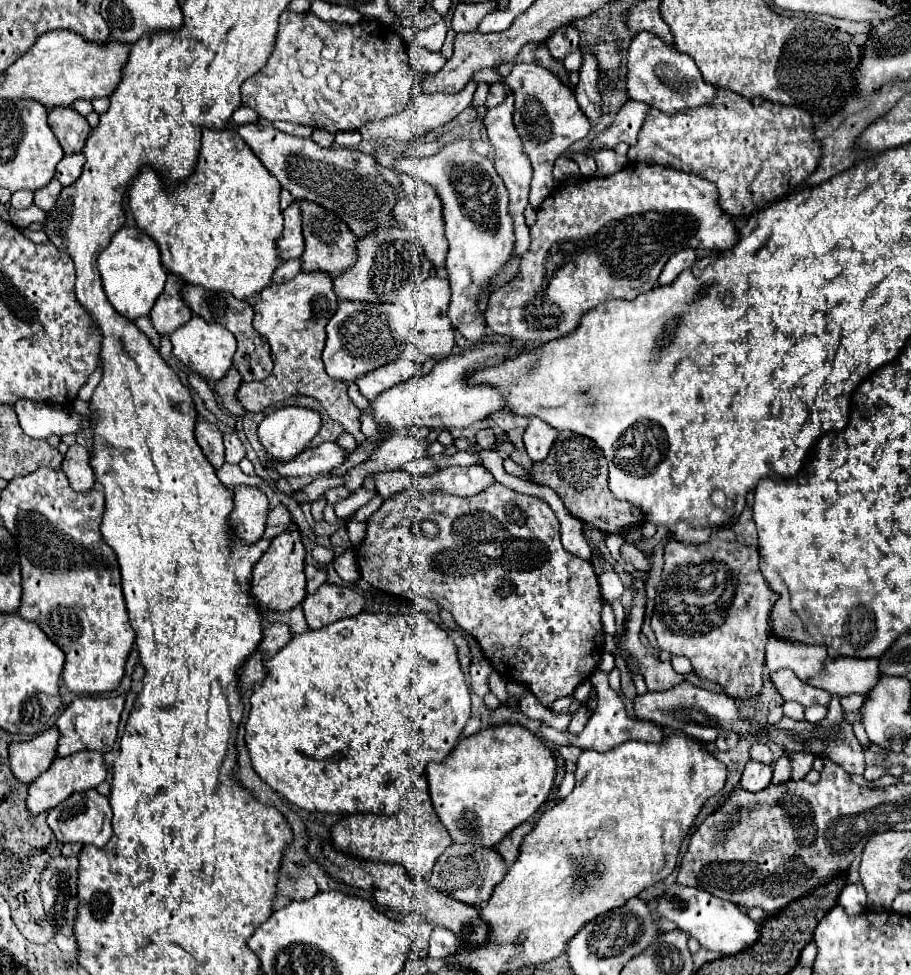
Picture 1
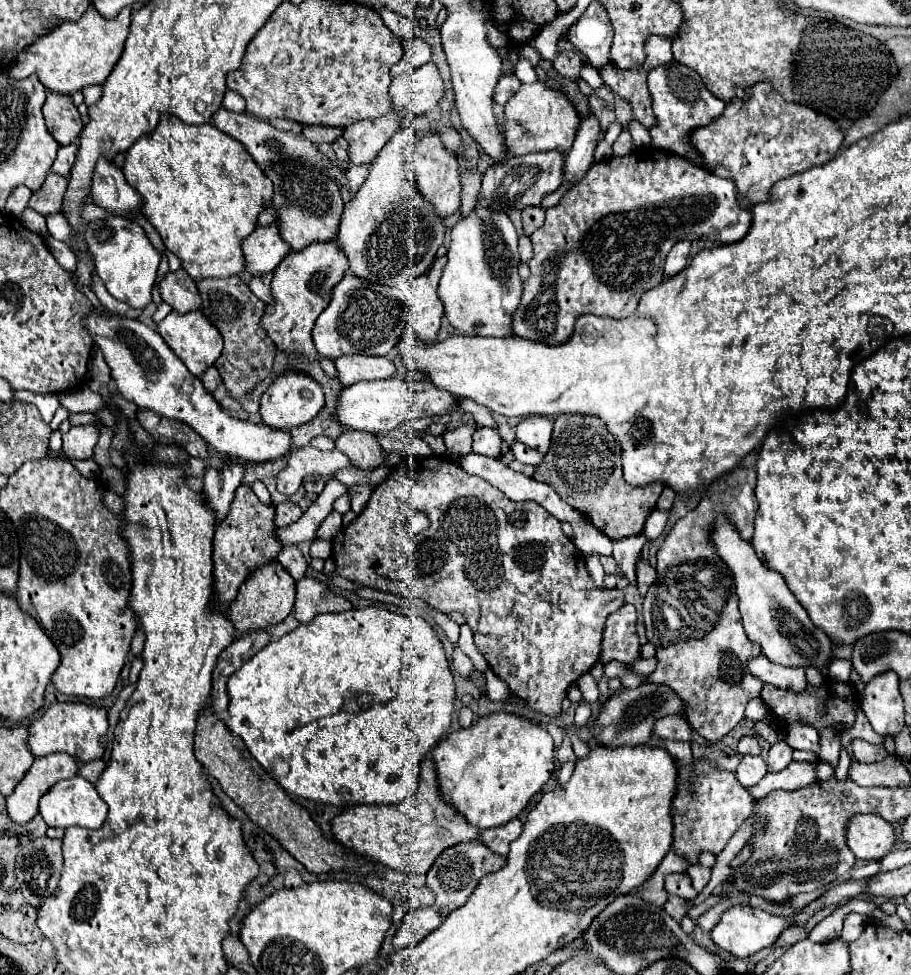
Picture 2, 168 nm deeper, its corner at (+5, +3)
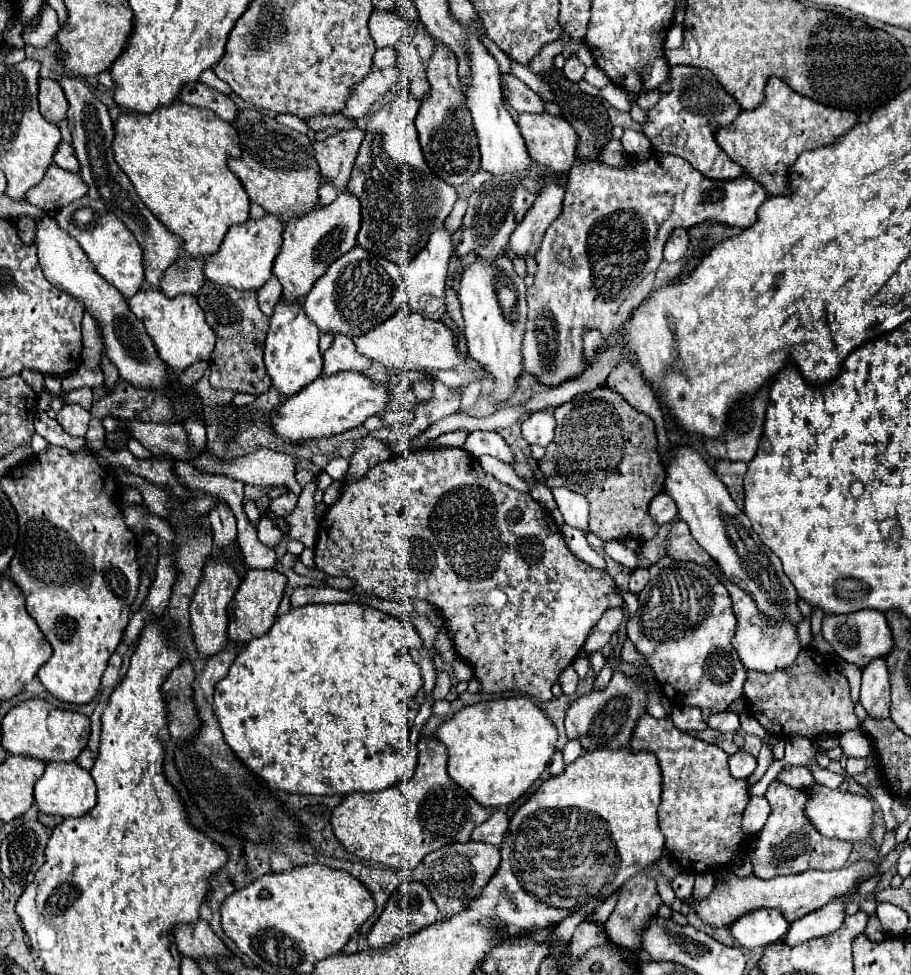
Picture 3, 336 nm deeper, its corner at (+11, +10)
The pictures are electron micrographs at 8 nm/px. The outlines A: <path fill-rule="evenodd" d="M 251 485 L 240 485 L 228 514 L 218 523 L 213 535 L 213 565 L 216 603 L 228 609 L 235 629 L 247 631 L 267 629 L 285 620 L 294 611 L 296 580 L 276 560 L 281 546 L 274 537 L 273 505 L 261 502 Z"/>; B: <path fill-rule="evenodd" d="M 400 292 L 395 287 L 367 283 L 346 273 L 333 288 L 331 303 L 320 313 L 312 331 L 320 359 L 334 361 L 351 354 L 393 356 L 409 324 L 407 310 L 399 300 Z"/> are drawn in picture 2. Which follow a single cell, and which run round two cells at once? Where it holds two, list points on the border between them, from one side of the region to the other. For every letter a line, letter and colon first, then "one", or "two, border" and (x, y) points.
A: two, border (275, 559), (270, 559), (255, 567), (246, 576), (228, 609)
B: one

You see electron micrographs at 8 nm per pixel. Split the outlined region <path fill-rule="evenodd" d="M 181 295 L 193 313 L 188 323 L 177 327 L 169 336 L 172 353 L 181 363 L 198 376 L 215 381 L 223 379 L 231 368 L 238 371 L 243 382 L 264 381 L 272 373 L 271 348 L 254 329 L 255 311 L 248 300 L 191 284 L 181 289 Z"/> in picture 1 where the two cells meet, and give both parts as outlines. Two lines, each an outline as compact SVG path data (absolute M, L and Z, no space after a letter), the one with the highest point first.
M186 284L181 289L181 295L193 314L199 315L207 323L222 325L234 334L237 352L234 352L234 357L232 357L232 368L242 376L243 382L264 381L272 373L271 348L265 337L261 337L254 329L252 321L255 311L248 300L236 299L234 295L227 294L227 292L209 291L204 287L191 284Z
M192 314L188 323L177 327L169 337L175 357L187 368L193 370L195 374L206 380L223 379L227 371L232 368L232 357L234 357L234 352L237 352L237 341L234 334L222 325L207 323L199 315Z

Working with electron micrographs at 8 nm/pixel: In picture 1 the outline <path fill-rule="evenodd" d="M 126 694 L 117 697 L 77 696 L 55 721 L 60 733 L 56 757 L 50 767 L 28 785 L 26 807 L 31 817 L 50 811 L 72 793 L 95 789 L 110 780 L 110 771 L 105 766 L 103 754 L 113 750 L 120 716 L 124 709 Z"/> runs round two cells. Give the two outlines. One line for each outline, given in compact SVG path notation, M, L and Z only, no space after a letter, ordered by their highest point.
M126 694L102 698L93 695L77 696L55 721L56 729L60 733L56 755L67 757L67 755L85 750L99 751L104 754L113 750L112 746L114 746L118 736L118 725L125 706L126 696Z
M85 750L67 757L56 756L50 767L28 785L26 807L31 817L50 811L72 793L95 789L102 782L110 780L110 771L104 763L103 753L99 751Z

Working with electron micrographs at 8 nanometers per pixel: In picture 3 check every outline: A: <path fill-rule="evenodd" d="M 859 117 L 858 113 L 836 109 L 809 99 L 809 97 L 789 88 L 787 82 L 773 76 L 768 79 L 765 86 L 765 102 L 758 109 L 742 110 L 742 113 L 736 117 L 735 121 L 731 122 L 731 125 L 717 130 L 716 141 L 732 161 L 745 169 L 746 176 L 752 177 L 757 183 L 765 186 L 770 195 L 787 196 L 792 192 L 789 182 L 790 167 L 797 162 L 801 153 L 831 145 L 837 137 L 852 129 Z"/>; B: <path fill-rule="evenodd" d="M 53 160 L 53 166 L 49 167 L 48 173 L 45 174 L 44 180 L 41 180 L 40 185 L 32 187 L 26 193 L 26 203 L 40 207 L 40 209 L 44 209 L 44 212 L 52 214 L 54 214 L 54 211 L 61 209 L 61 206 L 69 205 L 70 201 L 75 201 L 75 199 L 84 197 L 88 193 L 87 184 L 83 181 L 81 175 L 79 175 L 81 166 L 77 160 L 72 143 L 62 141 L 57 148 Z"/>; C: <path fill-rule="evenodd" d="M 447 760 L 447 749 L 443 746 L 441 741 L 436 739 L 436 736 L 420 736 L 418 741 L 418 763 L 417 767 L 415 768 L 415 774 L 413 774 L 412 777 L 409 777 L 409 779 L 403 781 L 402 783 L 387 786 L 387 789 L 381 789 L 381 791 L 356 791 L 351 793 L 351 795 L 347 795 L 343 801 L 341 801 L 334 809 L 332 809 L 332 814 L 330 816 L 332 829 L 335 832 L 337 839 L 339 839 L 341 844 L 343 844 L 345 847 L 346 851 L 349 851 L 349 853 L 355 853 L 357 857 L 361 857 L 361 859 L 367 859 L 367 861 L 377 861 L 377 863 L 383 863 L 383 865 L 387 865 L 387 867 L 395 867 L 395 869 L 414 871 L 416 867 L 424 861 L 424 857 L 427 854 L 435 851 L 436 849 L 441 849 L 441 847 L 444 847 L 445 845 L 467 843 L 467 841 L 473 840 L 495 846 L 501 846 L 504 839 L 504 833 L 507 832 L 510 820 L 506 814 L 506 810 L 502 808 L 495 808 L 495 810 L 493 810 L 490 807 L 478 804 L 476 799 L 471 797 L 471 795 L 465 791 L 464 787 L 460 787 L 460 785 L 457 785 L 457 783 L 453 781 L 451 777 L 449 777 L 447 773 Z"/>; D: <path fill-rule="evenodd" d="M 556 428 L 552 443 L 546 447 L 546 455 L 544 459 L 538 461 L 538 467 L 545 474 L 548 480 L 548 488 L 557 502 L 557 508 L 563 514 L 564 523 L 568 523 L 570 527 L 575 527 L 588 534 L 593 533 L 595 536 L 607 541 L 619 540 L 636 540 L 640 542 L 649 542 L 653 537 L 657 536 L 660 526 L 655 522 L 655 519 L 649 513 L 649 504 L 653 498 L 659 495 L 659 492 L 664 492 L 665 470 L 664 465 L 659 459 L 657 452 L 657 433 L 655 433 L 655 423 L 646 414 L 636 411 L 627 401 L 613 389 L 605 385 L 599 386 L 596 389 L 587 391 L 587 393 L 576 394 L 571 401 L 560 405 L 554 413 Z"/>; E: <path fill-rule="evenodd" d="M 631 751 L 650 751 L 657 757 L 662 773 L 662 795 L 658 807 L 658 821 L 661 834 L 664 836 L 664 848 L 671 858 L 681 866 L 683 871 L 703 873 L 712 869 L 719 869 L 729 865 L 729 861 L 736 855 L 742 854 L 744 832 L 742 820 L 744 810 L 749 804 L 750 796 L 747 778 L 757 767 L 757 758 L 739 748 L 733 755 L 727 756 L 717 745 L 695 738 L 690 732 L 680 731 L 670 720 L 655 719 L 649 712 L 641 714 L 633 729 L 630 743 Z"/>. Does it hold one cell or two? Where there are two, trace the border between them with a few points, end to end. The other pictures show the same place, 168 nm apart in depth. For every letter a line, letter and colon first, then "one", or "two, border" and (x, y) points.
A: one
B: two, border (53, 164), (71, 172), (78, 172)
C: two, border (494, 810), (470, 833), (470, 839)
D: two, border (550, 488), (564, 486), (578, 492), (586, 500), (588, 503), (587, 529), (589, 531)
E: two, border (728, 756), (727, 766), (729, 772), (736, 778), (745, 780)

